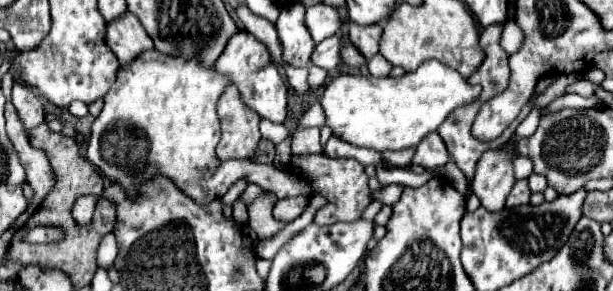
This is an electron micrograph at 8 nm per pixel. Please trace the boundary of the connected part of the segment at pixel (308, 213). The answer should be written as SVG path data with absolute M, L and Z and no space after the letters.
M316 195L311 198L309 207L305 209L301 216L289 222L286 226L278 231L273 237L259 240L256 245L256 254L259 258L272 260L277 251L295 235L295 233L304 229L312 223L317 209L327 203L327 199L323 195Z

